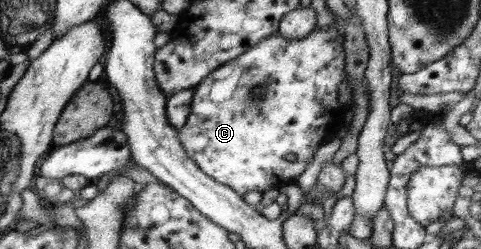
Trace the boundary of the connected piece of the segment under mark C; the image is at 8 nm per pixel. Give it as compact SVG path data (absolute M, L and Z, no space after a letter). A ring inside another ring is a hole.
M335 22L328 30L315 27L307 37L298 40L285 39L280 33L273 34L261 40L256 46L252 46L244 54L241 54L232 61L228 61L228 64L220 65L209 76L206 76L201 84L198 84L194 88L187 121L179 131L184 150L204 174L211 176L220 184L225 184L233 188L242 197L244 194L248 194L248 192L264 193L275 187L279 188L285 184L295 183L302 172L308 168L308 164L312 162L319 146L331 141L335 137L336 132L342 126L346 125L344 122L344 114L346 114L348 109L341 106L340 100L338 99L338 87L344 79L347 79L347 72L345 71L346 57L343 47L344 37L340 34L340 30L341 27ZM287 154L294 154L296 160L287 160Z

